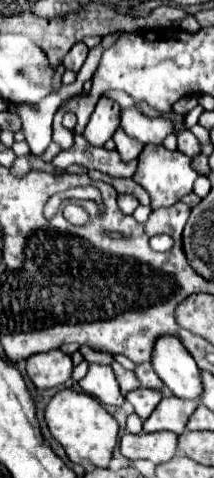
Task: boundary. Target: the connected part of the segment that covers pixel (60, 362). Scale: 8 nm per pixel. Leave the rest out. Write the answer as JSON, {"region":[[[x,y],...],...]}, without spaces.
{"region":[[[48,350],[26,360],[26,372],[40,390],[62,386],[72,376],[72,368],[72,358],[62,350]]]}

